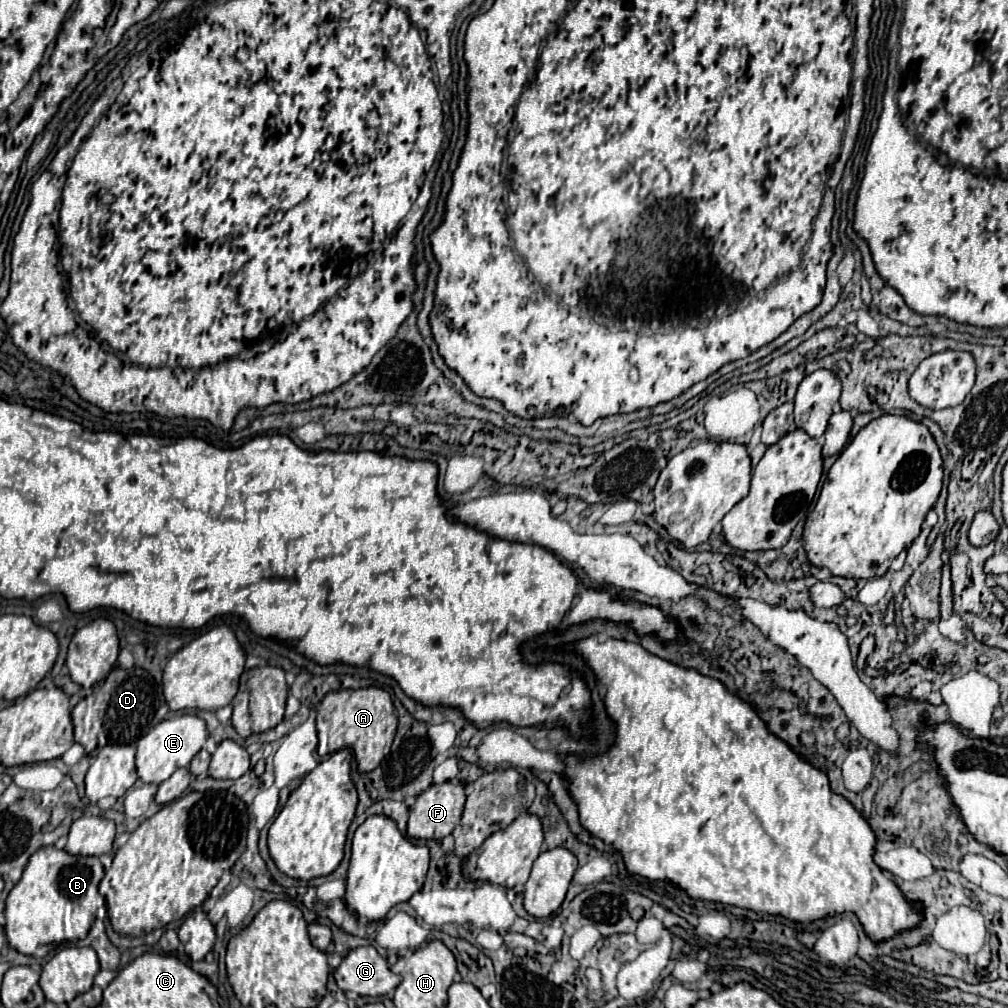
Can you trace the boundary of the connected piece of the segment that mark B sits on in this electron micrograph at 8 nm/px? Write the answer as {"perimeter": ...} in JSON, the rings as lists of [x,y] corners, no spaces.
{"perimeter":[[[42,847],[36,851],[28,861],[22,879],[5,901],[4,931],[9,946],[24,955],[46,957],[50,945],[84,939],[96,919],[96,909],[104,903],[98,893],[102,877],[104,867],[98,857],[74,857],[56,847]]]}

